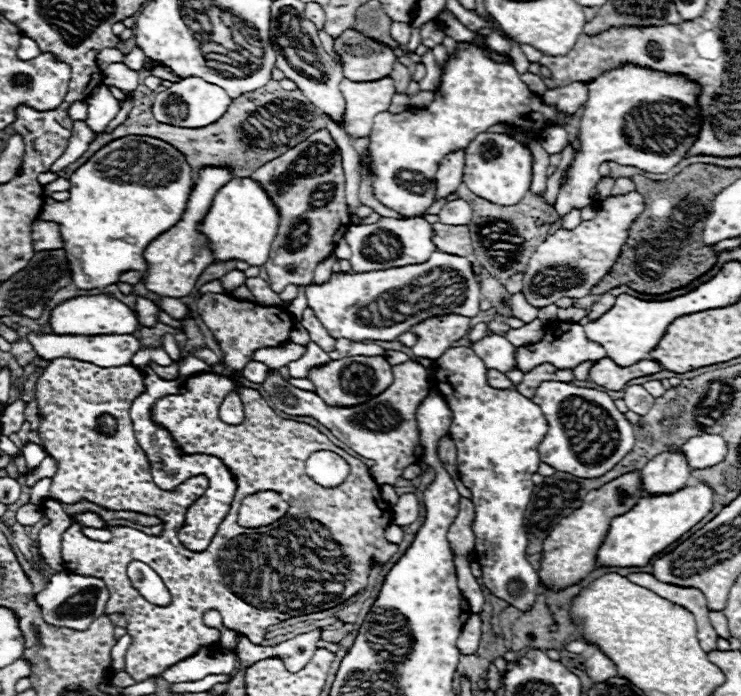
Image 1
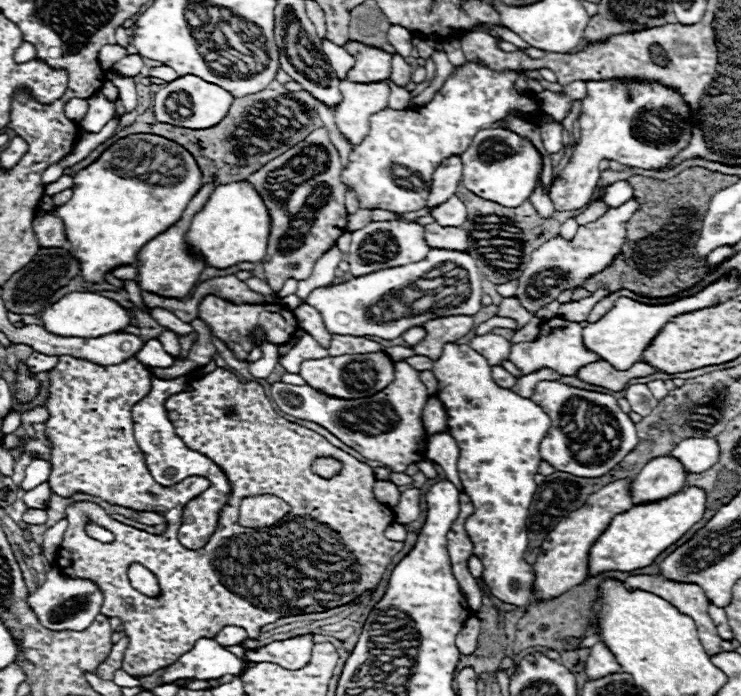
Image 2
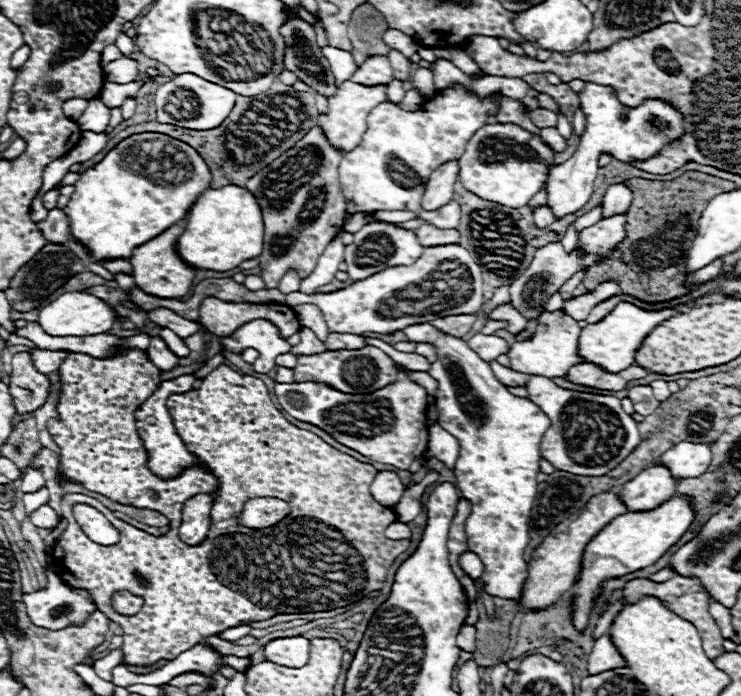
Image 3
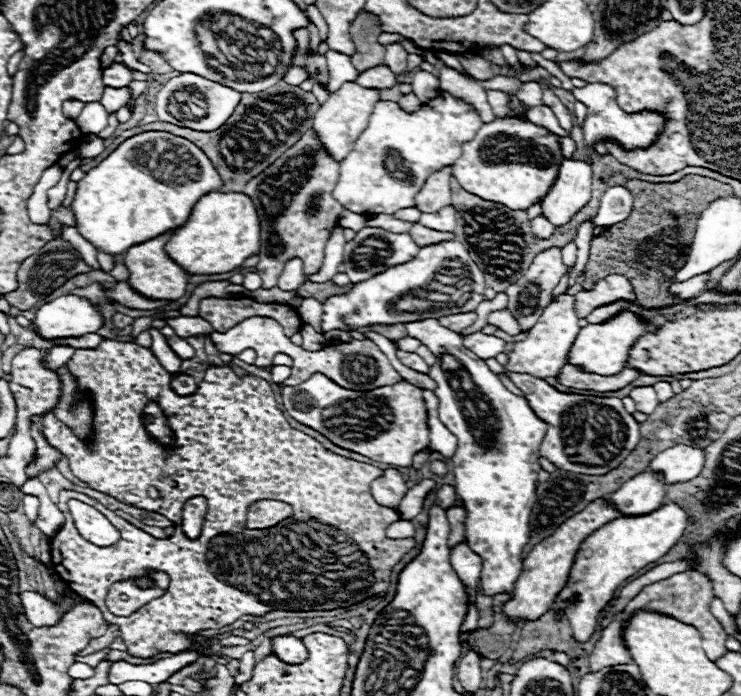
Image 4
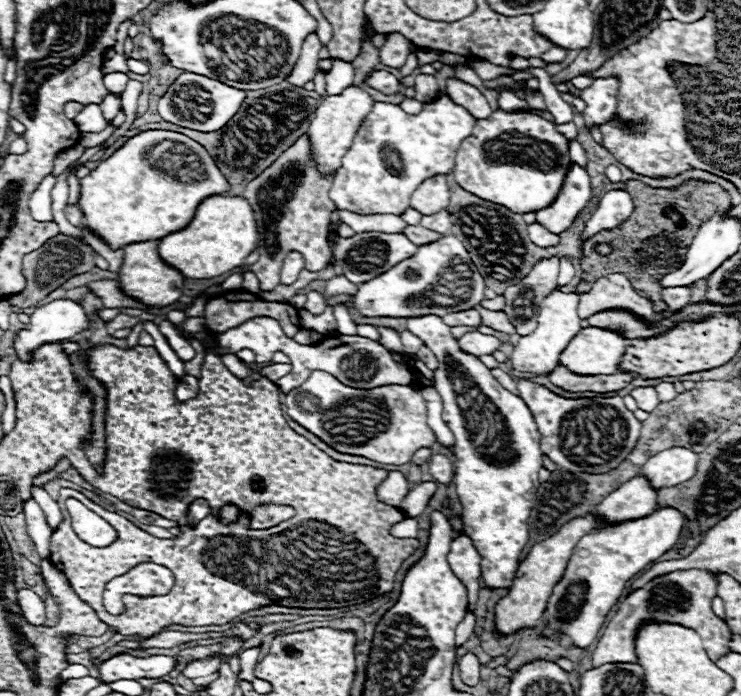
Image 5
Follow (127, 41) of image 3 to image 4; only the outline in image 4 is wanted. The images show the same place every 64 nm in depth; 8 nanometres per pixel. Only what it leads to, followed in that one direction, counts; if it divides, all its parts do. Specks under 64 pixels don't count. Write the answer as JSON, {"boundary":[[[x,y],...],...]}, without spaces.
{"boundary":[[[120,38],[120,40],[116,42],[116,48],[122,52],[124,62],[126,62],[132,70],[138,70],[138,72],[144,72],[144,74],[152,72],[150,67],[146,66],[146,64],[140,64],[140,62],[136,60],[136,56],[134,56],[134,48],[132,48],[132,42],[126,42],[126,40]]]}

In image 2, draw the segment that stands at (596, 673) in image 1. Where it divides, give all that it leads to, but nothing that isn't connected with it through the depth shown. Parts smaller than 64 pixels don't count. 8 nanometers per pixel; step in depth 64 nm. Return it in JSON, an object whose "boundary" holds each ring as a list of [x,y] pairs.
{"boundary":[[[602,642],[592,646],[590,656],[586,660],[586,674],[588,674],[588,678],[596,680],[596,678],[604,678],[604,676],[614,674],[614,672],[620,672],[620,664],[612,656],[612,652],[608,652],[608,648]]]}

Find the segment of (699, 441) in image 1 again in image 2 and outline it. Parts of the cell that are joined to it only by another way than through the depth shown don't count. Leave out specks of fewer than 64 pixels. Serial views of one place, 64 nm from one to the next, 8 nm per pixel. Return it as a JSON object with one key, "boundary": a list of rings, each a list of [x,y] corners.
{"boundary":[[[686,438],[670,452],[670,456],[678,458],[688,472],[704,472],[718,462],[720,448],[716,438]]]}

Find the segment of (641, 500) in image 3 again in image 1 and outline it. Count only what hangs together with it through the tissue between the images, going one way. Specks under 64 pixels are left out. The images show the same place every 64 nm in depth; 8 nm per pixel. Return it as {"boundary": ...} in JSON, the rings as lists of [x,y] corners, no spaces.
{"boundary":[[[680,450],[658,454],[642,468],[642,482],[646,494],[670,494],[670,490],[680,490],[690,480],[692,468]]]}

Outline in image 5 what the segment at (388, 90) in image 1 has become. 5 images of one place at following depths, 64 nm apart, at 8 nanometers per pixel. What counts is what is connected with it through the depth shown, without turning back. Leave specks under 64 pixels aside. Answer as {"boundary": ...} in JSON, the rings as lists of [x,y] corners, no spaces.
{"boundary":[[[354,84],[344,88],[342,94],[326,96],[320,102],[316,116],[308,128],[308,134],[312,142],[312,156],[324,174],[336,172],[340,168],[344,154],[352,146],[352,138],[356,136],[356,130],[362,126],[362,120],[370,114],[372,106],[374,106],[374,98],[362,86],[354,86]]]}

